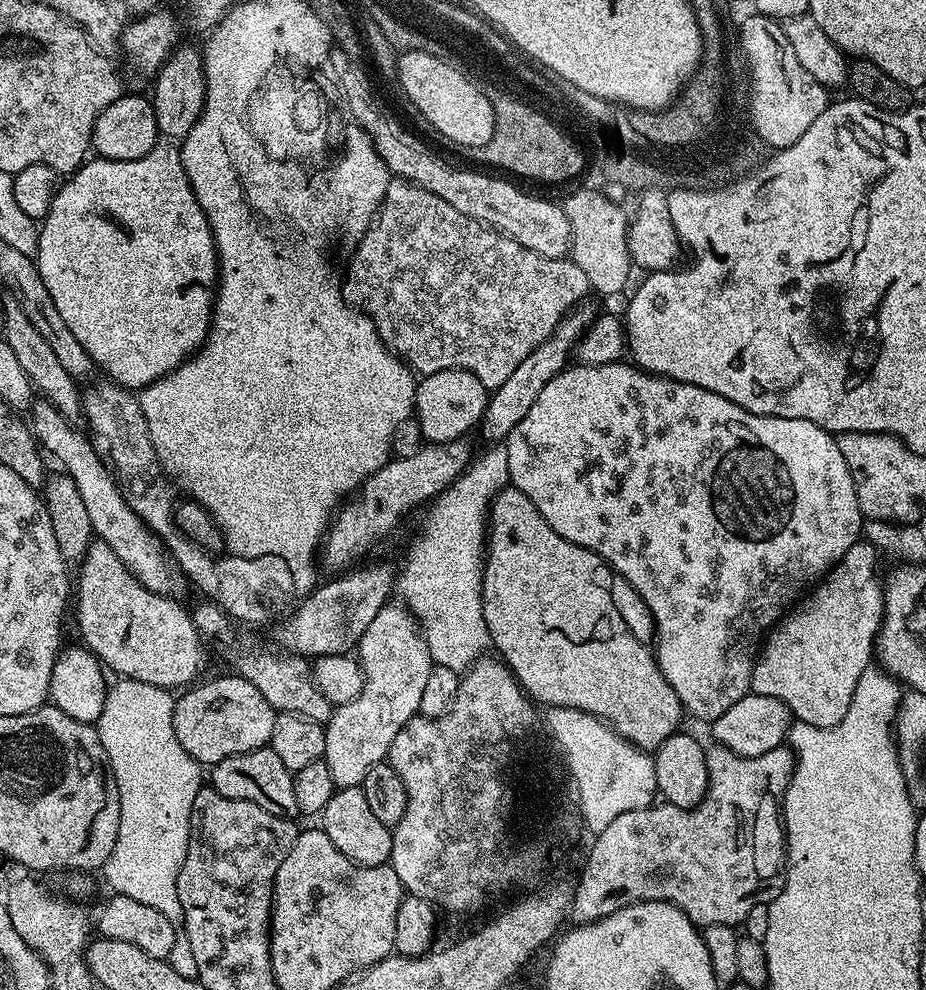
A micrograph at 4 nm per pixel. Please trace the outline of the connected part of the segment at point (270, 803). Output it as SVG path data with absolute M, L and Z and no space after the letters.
M257 746L252 752L233 752L230 758L215 761L211 768L210 786L222 794L222 798L254 802L262 806L262 810L284 820L292 820L300 812L298 798L294 798L294 773L284 765L282 758L278 758L278 754L274 754L271 746Z

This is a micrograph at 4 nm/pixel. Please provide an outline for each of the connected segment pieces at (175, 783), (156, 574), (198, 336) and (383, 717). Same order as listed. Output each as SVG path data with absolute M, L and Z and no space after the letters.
M123 678L115 682L117 684L113 688L111 685L107 689L104 709L94 725L110 758L110 766L120 795L118 842L114 842L114 850L104 863L102 875L106 883L116 884L115 895L135 898L137 902L151 906L153 910L166 914L166 918L170 918L170 922L176 926L184 918L184 911L178 898L178 874L182 870L182 862L188 849L194 798L202 787L202 764L190 754L186 754L186 750L182 750L182 742L178 742L174 734L172 715L176 712L176 702L169 689Z
M43 398L37 399L30 409L30 427L41 449L45 453L53 452L60 463L59 467L70 478L74 478L78 494L82 494L82 503L86 505L95 539L106 542L106 546L110 546L110 550L118 554L122 566L126 566L126 570L130 570L130 574L138 578L143 588L160 596L175 593L178 572L169 553L160 537L132 509L129 497L115 484L117 481L113 473L94 450L91 439L83 431L80 433L73 421L67 420L50 401Z
M177 47L169 56L168 61L160 67L160 71L156 73L154 83L156 83L154 107L156 118L160 121L160 135L157 136L156 145L150 150L150 154L137 160L92 158L81 164L61 183L50 210L39 225L40 237L34 257L38 274L42 278L42 282L46 284L46 290L50 290L50 298L54 298L54 310L58 310L58 314L62 314L62 322L66 322L66 326L70 326L70 334L74 334L74 338L78 338L78 342L82 342L82 350L86 350L86 354L90 354L93 365L99 370L101 368L109 376L107 379L111 383L129 390L139 390L147 384L152 384L158 378L165 376L167 372L175 370L189 356L199 352L204 341L208 339L208 329L212 327L214 289L218 283L216 243L212 237L206 214L202 210L202 206L198 206L198 198L190 186L188 175L180 158L180 147L184 145L184 139L190 134L194 122L200 117L200 111L204 108L206 81L203 75L201 49L199 47Z
M389 602L378 615L366 634L362 634L358 645L358 659L360 669L364 671L364 685L362 694L354 698L354 702L346 702L339 705L326 721L324 733L326 734L326 750L324 761L330 766L330 778L334 778L337 788L359 788L363 785L366 773L370 766L385 763L390 746L394 742L394 734L410 722L412 716L417 715L422 702L422 690L426 686L426 677L432 669L432 655L428 649L426 638L420 633L420 626L415 616L408 611L407 607L399 603Z

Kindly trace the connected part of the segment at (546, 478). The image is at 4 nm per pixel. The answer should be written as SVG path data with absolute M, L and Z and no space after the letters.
M576 362L562 369L554 378L550 378L550 382L546 382L546 386L539 392L538 398L534 401L534 406L530 406L526 418L522 418L522 422L518 422L518 426L514 426L514 430L510 430L503 447L506 450L509 485L522 490L522 494L526 494L526 498L530 498L530 502L534 502L534 506L538 506L538 514L542 514L542 518L546 518L546 522L550 522L552 529L558 534L562 534L562 538L566 538L566 542L574 542L578 546L598 554L604 559L605 564L610 565L622 578L626 578L626 582L630 582L630 586L634 586L634 590L647 602L654 625L654 655L658 666L662 670L666 682L670 682L674 694L678 694L681 709L687 715L689 712L690 715L697 716L698 719L705 720L705 722L717 720L722 713L730 710L730 706L734 706L734 702L738 702L738 698L748 695L752 687L752 665L756 663L758 649L761 647L766 633L785 615L786 610L791 609L817 581L832 571L834 565L846 554L846 550L850 550L850 546L854 546L861 539L860 520L862 521L862 513L858 506L858 494L854 490L854 478L850 478L850 466L846 466L846 458L842 458L842 450L838 450L838 442L833 433L827 432L822 426L818 426L814 422L806 422L802 418L778 418L777 416L752 414L750 410L744 410L742 406L730 402L730 398L722 398L722 394L714 394L714 390L702 390L702 386L678 382L669 376L658 376L655 372L645 372L644 369L637 368L631 362L617 362L602 366L590 366Z

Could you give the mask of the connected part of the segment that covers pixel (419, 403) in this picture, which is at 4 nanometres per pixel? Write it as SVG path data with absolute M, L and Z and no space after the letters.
M461 368L438 370L438 374L423 377L416 386L414 401L414 419L420 424L425 441L430 444L448 444L451 440L465 437L468 431L475 429L484 416L484 407L488 405L489 389Z

